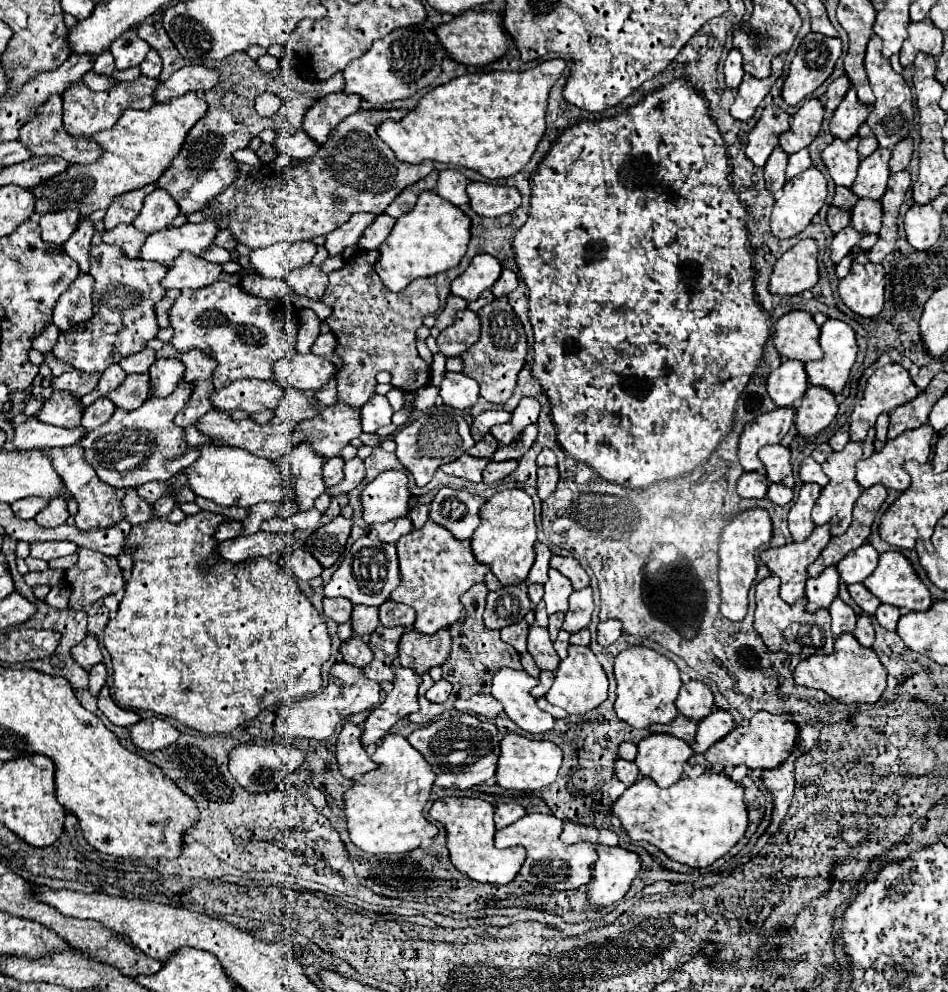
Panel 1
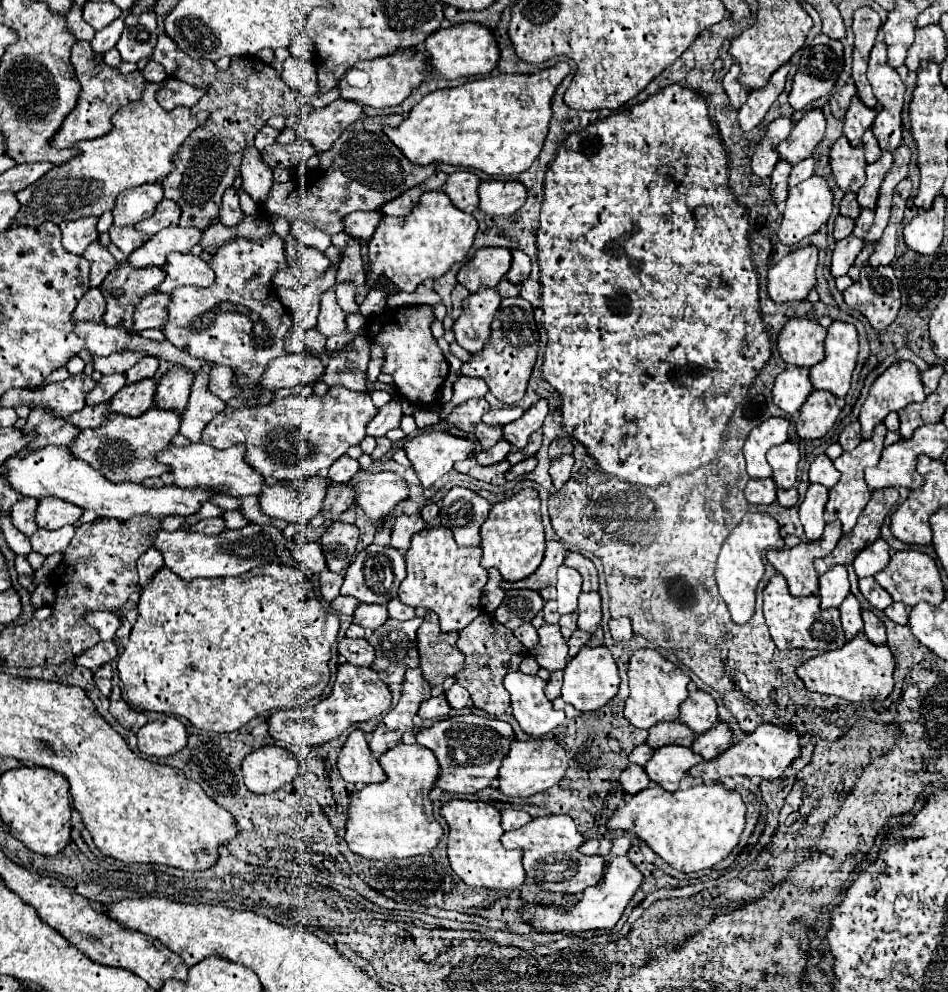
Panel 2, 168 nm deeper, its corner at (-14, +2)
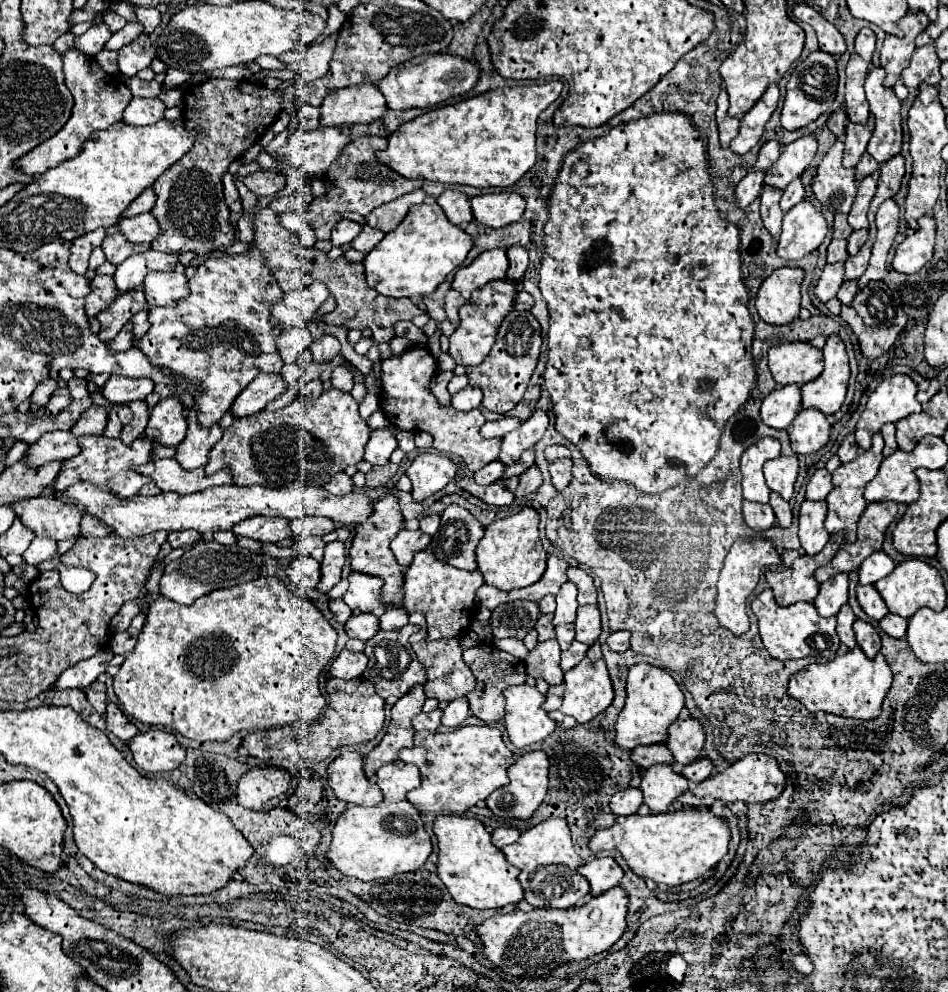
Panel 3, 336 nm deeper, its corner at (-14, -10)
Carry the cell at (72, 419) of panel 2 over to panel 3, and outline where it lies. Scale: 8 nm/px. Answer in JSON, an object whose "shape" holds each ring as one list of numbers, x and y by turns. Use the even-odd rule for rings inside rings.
{"shape":[[58,430,48,432,38,442,34,442,28,448,28,464,30,466,42,466,52,460,68,460,80,452,78,436,70,430]]}

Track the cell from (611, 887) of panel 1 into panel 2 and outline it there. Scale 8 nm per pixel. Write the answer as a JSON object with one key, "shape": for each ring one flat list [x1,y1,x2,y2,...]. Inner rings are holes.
{"shape":[[612,856,606,860,604,876,594,888,586,888,582,892,582,898,572,908,562,906,538,906,538,904,526,904,518,908,518,914,524,918,524,922,532,924,536,932,564,932,564,934,580,934,584,930,610,930,620,920,624,908,632,900,634,892,642,884,640,870,628,860,628,856]]}

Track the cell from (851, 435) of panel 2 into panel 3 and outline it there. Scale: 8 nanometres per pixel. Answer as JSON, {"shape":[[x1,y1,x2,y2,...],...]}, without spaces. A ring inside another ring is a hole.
{"shape":[[848,434,848,436,844,436,844,440,842,440,842,444,840,444,836,454,838,454,840,462,850,462,850,460,854,460,858,456,858,452,860,452,860,448,856,444,854,434]]}

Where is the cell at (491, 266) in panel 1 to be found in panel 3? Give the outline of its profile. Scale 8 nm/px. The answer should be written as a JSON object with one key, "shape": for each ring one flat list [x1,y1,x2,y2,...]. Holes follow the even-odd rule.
{"shape":[[494,248,490,252,482,252,470,266,458,268,452,288,458,290,466,300,470,300,472,292,494,282,494,280,504,280,508,270,508,258,506,250]]}

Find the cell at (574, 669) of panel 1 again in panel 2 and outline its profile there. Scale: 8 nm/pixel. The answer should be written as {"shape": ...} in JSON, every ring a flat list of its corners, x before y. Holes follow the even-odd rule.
{"shape":[[584,646,564,668,564,684,562,684,562,700,566,704,572,704,576,710,588,712,602,708,608,700,612,700,618,692,618,668,616,662,606,646,588,648]]}

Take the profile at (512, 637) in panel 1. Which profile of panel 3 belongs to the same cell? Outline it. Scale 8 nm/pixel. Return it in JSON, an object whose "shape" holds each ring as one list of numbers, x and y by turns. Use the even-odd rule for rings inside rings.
{"shape":[[518,638,498,640,498,642,496,642,496,646,498,646,498,648,502,648,504,652,512,654,512,656,514,656,514,658,518,658,518,660,524,660,524,658,528,656,528,648,526,648,526,646,524,646,524,642,522,642,522,640,518,640]]}

